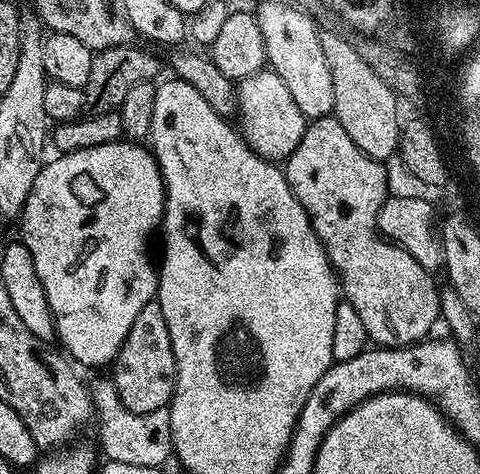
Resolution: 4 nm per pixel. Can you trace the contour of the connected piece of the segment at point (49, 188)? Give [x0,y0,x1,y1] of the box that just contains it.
[20,141,166,367]

